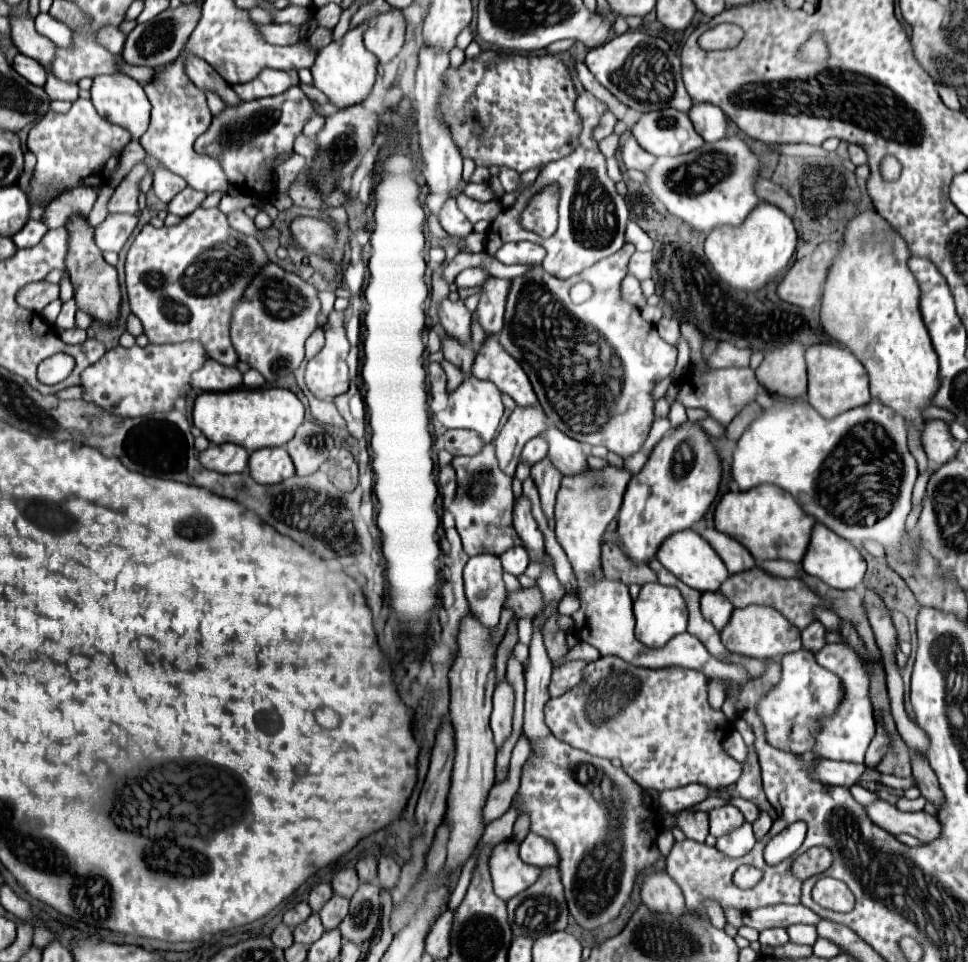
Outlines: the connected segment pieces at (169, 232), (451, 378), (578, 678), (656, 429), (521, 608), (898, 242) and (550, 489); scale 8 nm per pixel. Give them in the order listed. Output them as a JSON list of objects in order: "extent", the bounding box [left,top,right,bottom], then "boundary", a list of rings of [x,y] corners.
[{"extent":[126,208,268,366],"boundary":[[[198,208],[176,226],[154,228],[146,224],[134,238],[126,254],[126,292],[130,310],[140,318],[144,334],[152,344],[172,344],[186,340],[200,340],[212,360],[224,366],[236,366],[238,354],[230,342],[230,318],[232,310],[240,304],[244,290],[252,278],[268,264],[268,254],[254,236],[246,236],[234,230],[226,214],[218,208]]]},{"extent":[440,360,464,391],"boundary":[[[447,360],[440,362],[447,376],[447,391],[455,390],[464,380],[464,373]]]},{"extent":[550,660,588,696],"boundary":[[[576,660],[576,662],[566,662],[560,668],[552,672],[552,682],[550,682],[550,696],[562,696],[574,686],[582,682],[582,670],[588,662],[586,660]]]},{"extent":[644,416,672,454],"boundary":[[[666,416],[666,418],[656,418],[654,424],[652,424],[652,430],[650,430],[650,436],[648,436],[648,440],[644,442],[644,454],[650,454],[650,450],[658,444],[658,440],[660,440],[662,436],[668,434],[670,428],[672,428],[672,426],[670,426],[668,416]]]},{"extent":[506,588,544,618],"boundary":[[[524,588],[520,592],[510,592],[506,598],[506,606],[514,610],[516,618],[536,618],[540,612],[540,606],[544,606],[544,600],[540,598],[540,590],[536,588]]]},{"extent":[820,212,938,430],"boundary":[[[862,212],[844,228],[844,240],[840,254],[832,262],[832,270],[824,282],[822,306],[820,306],[820,324],[828,336],[844,344],[858,360],[864,364],[870,376],[870,394],[882,404],[894,408],[900,416],[906,418],[906,424],[916,424],[922,430],[924,418],[920,410],[930,406],[930,398],[938,390],[938,356],[932,348],[930,334],[922,322],[920,314],[920,288],[912,272],[908,270],[908,246],[888,226],[880,214]]]},{"extent":[530,456,562,518],"boundary":[[[548,456],[544,460],[540,460],[540,462],[536,462],[536,466],[532,466],[532,472],[530,474],[532,474],[532,478],[534,478],[536,486],[538,486],[544,514],[546,514],[546,518],[552,518],[554,516],[556,492],[560,488],[562,474],[560,474],[560,470],[556,470],[552,466],[552,462],[550,462]]]}]

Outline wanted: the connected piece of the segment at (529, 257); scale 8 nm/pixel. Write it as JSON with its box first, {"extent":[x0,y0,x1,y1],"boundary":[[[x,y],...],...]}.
{"extent":[496,242,546,264],"boundary":[[[532,242],[504,244],[496,252],[496,258],[502,264],[542,264],[544,256],[546,256],[546,250],[538,244],[532,244]]]}

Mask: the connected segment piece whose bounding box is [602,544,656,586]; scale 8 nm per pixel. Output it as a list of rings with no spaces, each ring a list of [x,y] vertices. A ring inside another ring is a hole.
[[[602,544],[602,570],[608,580],[624,582],[626,586],[656,582],[656,576],[650,568],[632,564],[632,560],[622,552],[622,548],[612,544]]]

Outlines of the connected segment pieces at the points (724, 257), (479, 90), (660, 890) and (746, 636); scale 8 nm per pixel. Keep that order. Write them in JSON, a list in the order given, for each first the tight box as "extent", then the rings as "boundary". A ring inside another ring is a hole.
[{"extent":[704,202,796,290],"boundary":[[[760,202],[740,226],[718,226],[704,242],[704,252],[720,278],[738,290],[760,290],[776,274],[784,274],[796,248],[796,228],[776,206]]]},{"extent":[444,50,582,172],"boundary":[[[484,50],[476,58],[466,58],[458,68],[448,68],[444,86],[448,86],[448,98],[444,98],[444,124],[452,130],[460,156],[474,160],[476,166],[508,166],[526,172],[550,160],[564,158],[578,146],[582,118],[574,106],[576,88],[568,66],[554,54],[520,56],[502,50]]]},{"extent":[640,872,686,918],"boundary":[[[654,872],[654,874],[650,874],[644,880],[640,894],[642,894],[642,902],[652,912],[672,914],[674,918],[680,918],[680,914],[686,912],[684,894],[678,888],[678,884],[666,872]]]},{"extent":[720,606,802,658],"boundary":[[[748,606],[748,608],[736,608],[732,612],[732,618],[728,626],[724,626],[724,632],[720,632],[722,644],[742,656],[752,656],[752,658],[782,658],[788,652],[796,652],[802,648],[800,640],[800,630],[790,624],[776,608],[766,608],[766,606]]]}]

